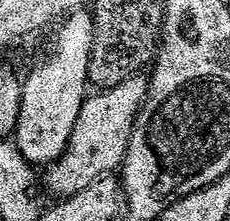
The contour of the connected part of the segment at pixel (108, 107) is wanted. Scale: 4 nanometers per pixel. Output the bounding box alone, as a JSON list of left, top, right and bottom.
[45,74,147,198]

